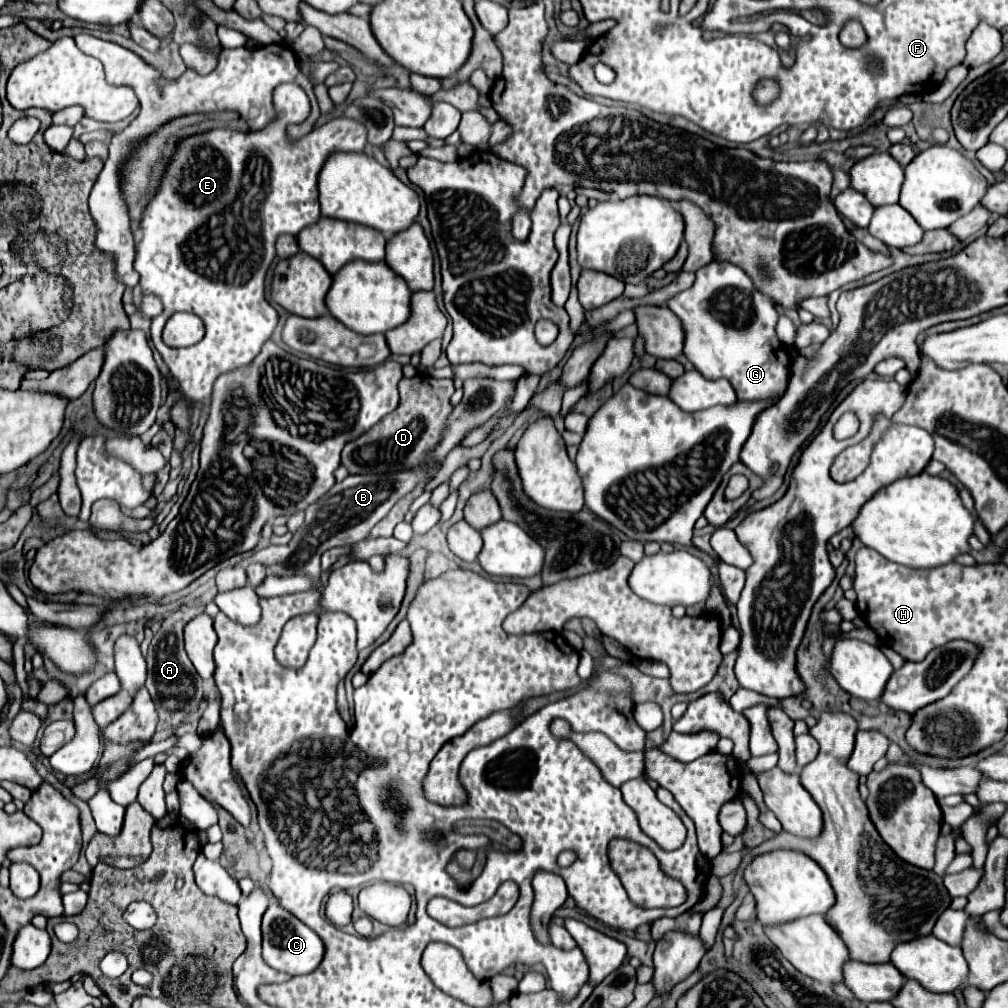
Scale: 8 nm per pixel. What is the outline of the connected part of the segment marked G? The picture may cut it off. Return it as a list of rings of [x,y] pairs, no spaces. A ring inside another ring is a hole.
[[[712,261],[712,263],[708,263],[706,267],[702,267],[702,269],[696,271],[696,281],[694,281],[694,285],[692,285],[690,289],[674,295],[666,305],[680,317],[680,321],[682,321],[682,325],[684,325],[684,333],[686,333],[686,339],[684,339],[684,355],[688,357],[688,361],[690,361],[706,379],[728,379],[730,385],[734,387],[734,391],[736,391],[736,395],[738,395],[740,401],[764,401],[764,399],[776,399],[776,397],[782,397],[782,395],[784,395],[784,391],[786,391],[786,387],[788,387],[788,379],[790,379],[790,363],[792,363],[792,357],[790,357],[790,349],[788,349],[784,343],[780,343],[780,339],[776,337],[776,323],[778,323],[776,303],[774,303],[770,297],[766,297],[764,293],[760,293],[760,291],[752,285],[752,279],[750,279],[740,267],[736,267],[736,265],[728,263],[728,261]]]

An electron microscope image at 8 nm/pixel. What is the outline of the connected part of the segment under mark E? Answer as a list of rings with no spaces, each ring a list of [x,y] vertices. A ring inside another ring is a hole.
[[[282,83],[274,89],[272,101],[276,117],[260,131],[216,127],[188,137],[188,145],[168,161],[160,187],[146,203],[142,219],[134,225],[134,229],[140,231],[134,269],[140,275],[142,295],[156,295],[164,305],[164,311],[152,319],[152,341],[168,365],[172,379],[178,383],[178,391],[192,403],[208,403],[214,381],[222,373],[252,363],[262,345],[270,339],[278,325],[278,313],[266,301],[264,281],[266,271],[276,257],[276,239],[282,233],[298,235],[300,229],[314,225],[322,217],[318,203],[318,175],[328,157],[340,151],[362,153],[368,143],[364,125],[348,117],[332,119],[314,128],[314,133],[306,135],[302,141],[288,143],[286,125],[290,123],[290,117],[308,113],[308,97],[302,87]],[[176,311],[190,311],[204,321],[206,335],[194,347],[172,349],[162,341],[162,329]]]

